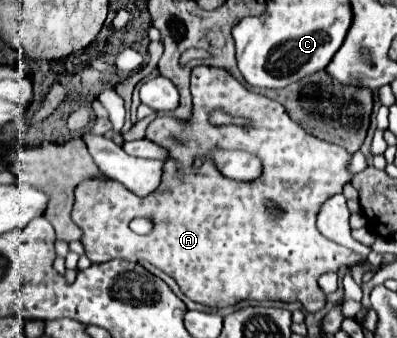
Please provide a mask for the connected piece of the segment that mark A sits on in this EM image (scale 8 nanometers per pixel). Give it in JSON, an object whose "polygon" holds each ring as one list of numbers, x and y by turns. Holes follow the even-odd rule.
{"polygon":[[195,65,195,67,193,67,193,73,191,73,191,91,193,91,193,117,191,117,189,123,179,123,179,121,173,119,173,117,157,117,157,119,153,119,153,121,149,123,149,127,147,127,147,137,149,137,151,141,159,143,161,147,165,147,168,153,168,159,165,162,165,173,163,173,163,181,161,181,161,185,159,185,149,197,139,197,139,195,135,195,133,191,129,191,127,187,121,187,121,183,117,183,117,181,89,179,89,181,83,181,83,183,77,187,77,191,75,191,75,207,73,207,73,223,83,231,81,243,83,243,83,247,85,247,85,255,89,257,91,263,103,263,103,261,109,261,109,259,115,259,115,257,117,257,117,259,127,259,127,261,149,261,151,265,155,265,155,267,159,267,161,271,165,271,167,275,171,275,171,277,179,283,181,291,183,291,189,299,193,299,193,301,197,301,197,303,203,303,203,305,209,305,209,307,229,307,229,305,235,305,235,303,241,301,241,299,257,299,257,301,267,301,267,299,271,301,271,299,273,299,273,301,285,301,285,303,301,301,303,307,305,307,305,311,311,311,311,313,323,309,323,305,325,305,325,295,323,295,323,291,321,291,319,285,317,285,317,277,323,275,323,273,327,273,327,271,337,271,341,265,351,267,351,265,363,261,363,259,361,259,359,255,355,255,353,251,349,251,349,249,345,249,345,247,341,247,341,245,337,245,337,243,331,243,331,241,329,241,327,237,323,237,323,235,319,233,319,229,315,227,315,219,317,219,317,211,319,211,321,203,323,203,329,195,339,193,339,191,343,189,343,185,351,179,349,173,347,173,347,159,349,159,349,153,347,153,341,145,325,143,323,139,317,139,315,135,309,135,299,123,295,123,295,121,289,117,289,113,285,111,285,107,283,107,281,103,277,103,277,101,273,101,273,99,267,99,265,95,247,91,237,79,233,79,233,77,231,77,227,71,223,71,223,69,209,67,209,65],[215,109,223,109,223,111,225,111,227,115,231,115,231,117,249,117,249,119,253,121,253,125,251,125,249,129,243,129,243,127,237,127,237,125,211,125,211,123,209,123,209,113,215,111],[214,148,225,150,238,149,255,153,255,155,261,159,261,163,263,163,261,175,259,175,257,179,253,179,253,183,237,183,237,181,233,181,233,179,225,179,225,177,221,175,221,171,217,171,217,167,215,167,214,163,208,161,206,157,208,151],[196,158,203,160,203,164,199,168,193,166,193,162],[271,195,273,195,273,201,279,203,279,205,285,209,285,215,283,215,283,217,271,217,271,215,267,213,265,201,267,201],[133,217,147,217,147,219,151,219,151,223,153,223,151,233,147,233,147,235,135,235,135,233,129,229,129,221,131,221]]}

